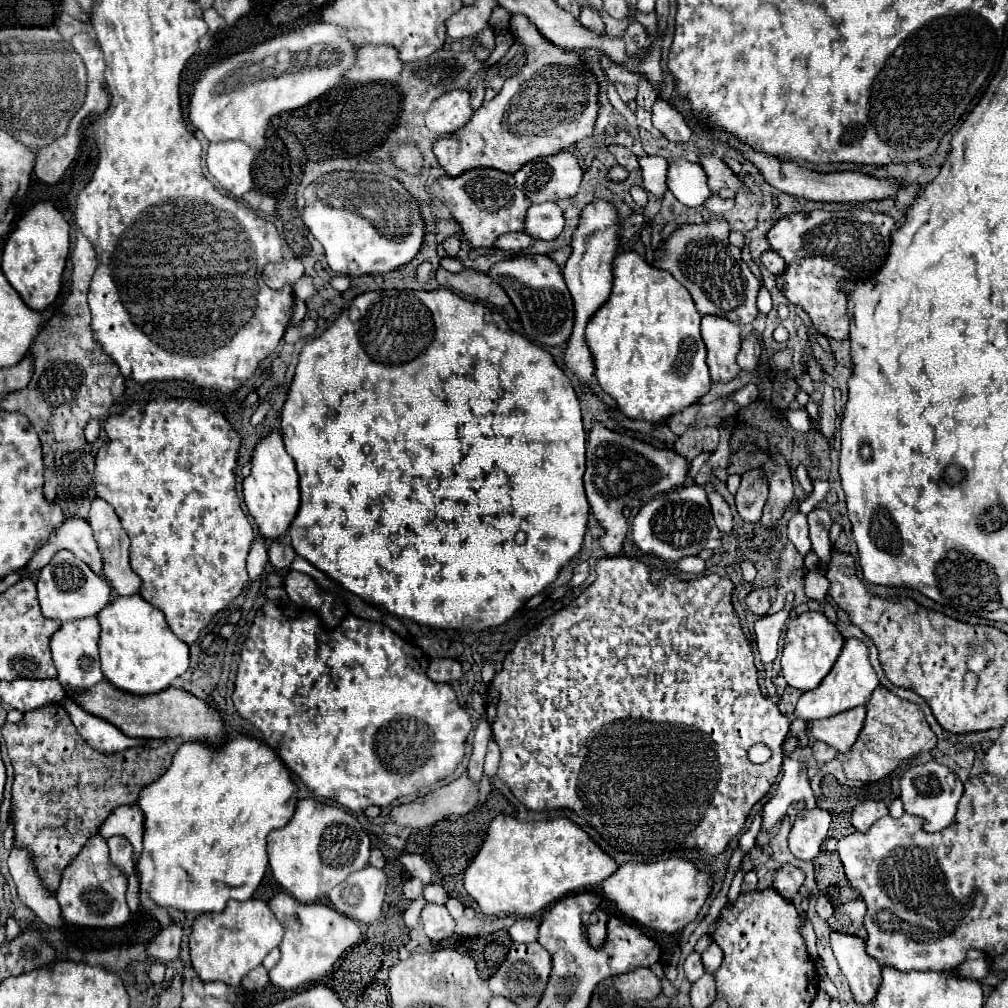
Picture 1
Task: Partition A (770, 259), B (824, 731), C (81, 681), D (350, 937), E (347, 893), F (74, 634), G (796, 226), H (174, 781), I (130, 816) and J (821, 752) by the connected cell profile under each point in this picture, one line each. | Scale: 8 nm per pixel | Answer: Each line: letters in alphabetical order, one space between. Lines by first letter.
A
B
C F
D
E
G
H
I
J

